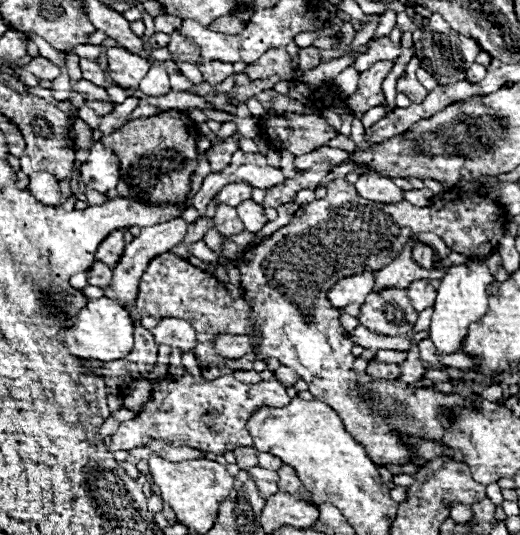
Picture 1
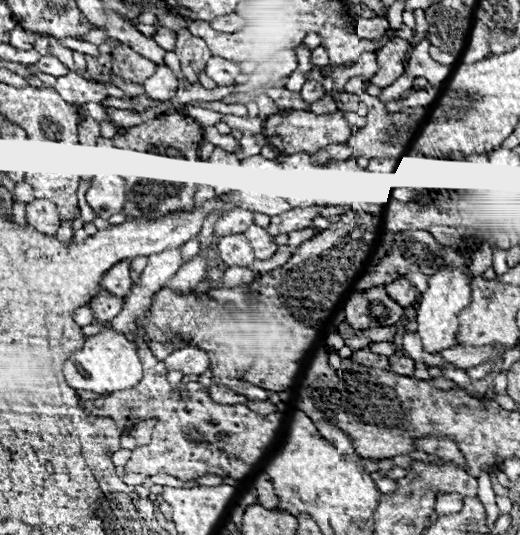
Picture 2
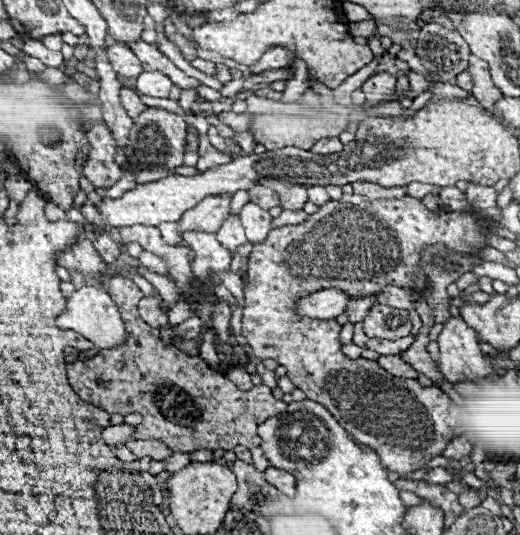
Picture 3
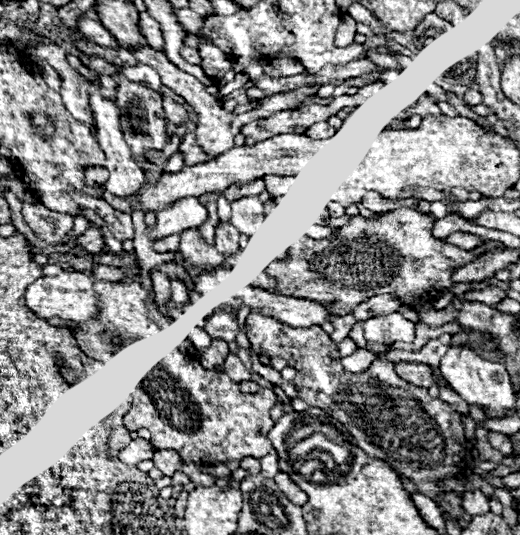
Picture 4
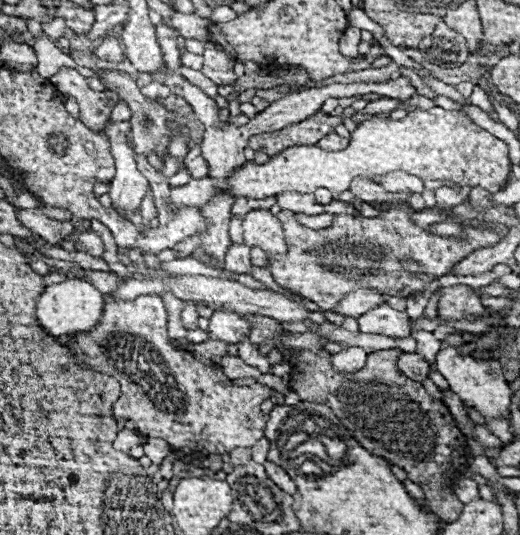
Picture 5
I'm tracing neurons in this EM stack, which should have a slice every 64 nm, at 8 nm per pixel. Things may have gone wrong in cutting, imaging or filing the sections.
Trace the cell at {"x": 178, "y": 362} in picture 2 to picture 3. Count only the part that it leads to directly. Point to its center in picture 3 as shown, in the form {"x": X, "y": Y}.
{"x": 191, "y": 329}

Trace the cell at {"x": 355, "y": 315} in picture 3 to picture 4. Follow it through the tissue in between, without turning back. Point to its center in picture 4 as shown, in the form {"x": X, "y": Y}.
{"x": 343, "y": 324}

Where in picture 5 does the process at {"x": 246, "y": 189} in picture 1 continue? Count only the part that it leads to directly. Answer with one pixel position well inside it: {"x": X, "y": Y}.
{"x": 176, "y": 223}

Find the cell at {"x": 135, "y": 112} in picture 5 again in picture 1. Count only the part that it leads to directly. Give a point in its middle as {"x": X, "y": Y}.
{"x": 158, "y": 154}

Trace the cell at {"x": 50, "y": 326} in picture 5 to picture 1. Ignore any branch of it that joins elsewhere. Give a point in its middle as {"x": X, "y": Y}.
{"x": 103, "y": 331}

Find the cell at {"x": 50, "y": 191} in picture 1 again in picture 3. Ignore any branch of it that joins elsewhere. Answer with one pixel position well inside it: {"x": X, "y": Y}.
{"x": 17, "y": 186}

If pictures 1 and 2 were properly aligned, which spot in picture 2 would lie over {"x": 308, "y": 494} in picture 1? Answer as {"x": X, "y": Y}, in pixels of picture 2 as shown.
{"x": 285, "y": 500}

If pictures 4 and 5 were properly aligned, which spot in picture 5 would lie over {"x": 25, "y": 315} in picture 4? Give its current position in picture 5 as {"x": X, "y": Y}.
{"x": 40, "y": 332}

